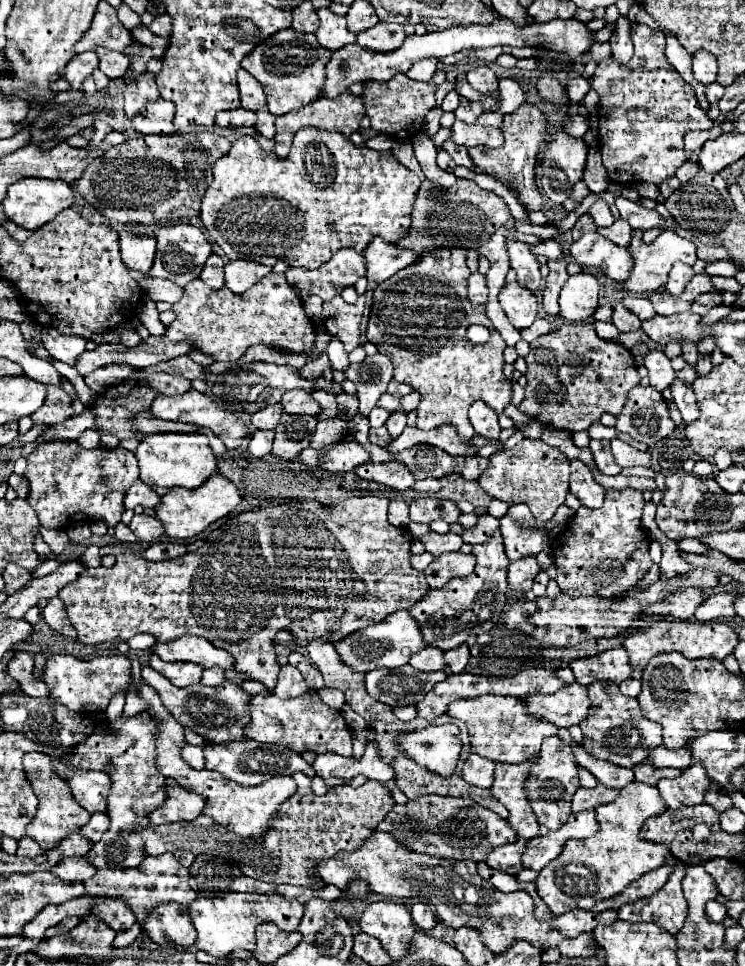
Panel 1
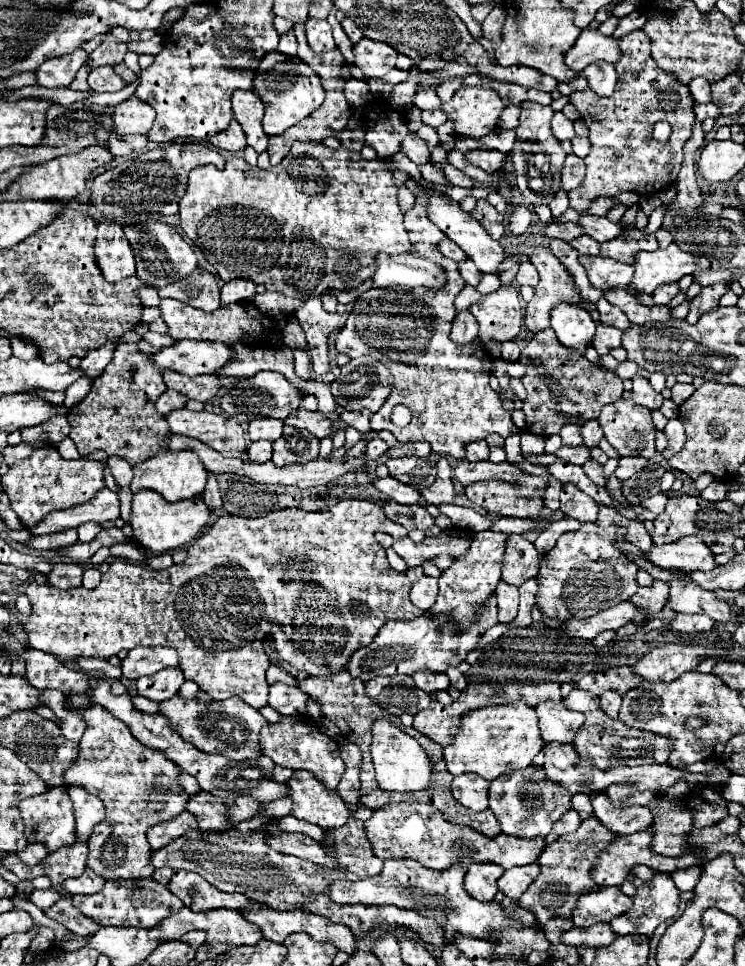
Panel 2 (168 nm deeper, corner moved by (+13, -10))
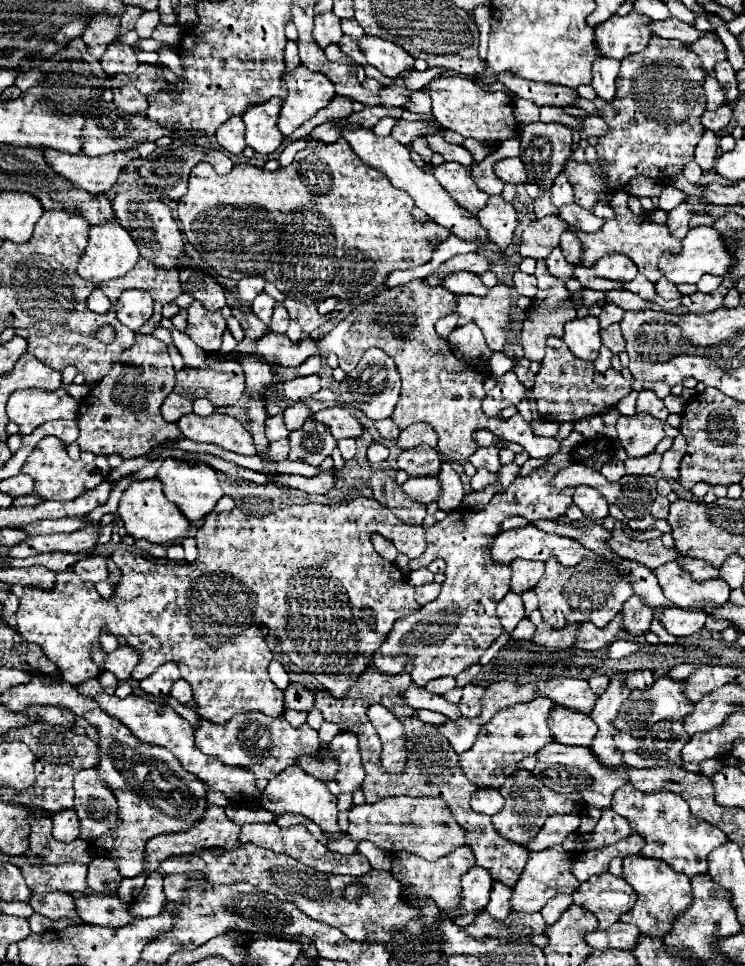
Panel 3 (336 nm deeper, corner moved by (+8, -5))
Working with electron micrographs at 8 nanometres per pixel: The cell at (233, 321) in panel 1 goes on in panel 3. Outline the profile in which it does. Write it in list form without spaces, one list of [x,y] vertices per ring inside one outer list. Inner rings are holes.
[[[192,302],[188,308],[188,328],[186,334],[206,352],[216,352],[222,344],[222,334],[226,330],[224,316],[220,312],[210,312],[202,304]]]

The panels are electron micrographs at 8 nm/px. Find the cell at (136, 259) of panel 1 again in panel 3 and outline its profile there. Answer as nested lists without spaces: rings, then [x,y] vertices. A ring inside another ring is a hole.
[[[116,220],[102,226],[92,226],[90,236],[88,236],[88,246],[82,252],[80,262],[78,262],[78,276],[84,280],[90,280],[92,284],[114,280],[130,272],[136,266],[138,258],[140,258],[140,252],[138,252],[136,242]]]

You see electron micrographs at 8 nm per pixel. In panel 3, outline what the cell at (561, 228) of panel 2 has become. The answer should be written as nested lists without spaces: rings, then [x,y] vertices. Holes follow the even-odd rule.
[[[546,216],[542,220],[532,222],[524,232],[522,232],[522,240],[520,240],[520,256],[522,258],[534,258],[534,260],[542,260],[546,258],[556,246],[558,240],[562,236],[562,232],[566,230],[566,222],[560,222],[556,216]]]

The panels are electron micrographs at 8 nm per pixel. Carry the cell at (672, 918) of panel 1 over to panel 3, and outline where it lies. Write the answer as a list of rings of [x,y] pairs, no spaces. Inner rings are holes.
[[[628,856],[622,862],[622,878],[636,890],[638,900],[636,900],[636,904],[634,904],[634,908],[630,912],[620,916],[620,920],[638,926],[640,932],[646,934],[646,936],[662,938],[664,934],[668,934],[672,930],[672,922],[694,900],[690,880],[684,874],[674,872],[662,860],[644,860],[642,856]]]

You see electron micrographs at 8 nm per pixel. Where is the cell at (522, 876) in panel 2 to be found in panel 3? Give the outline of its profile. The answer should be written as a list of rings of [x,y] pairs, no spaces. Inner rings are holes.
[[[494,884],[492,886],[492,894],[490,894],[490,902],[484,908],[490,916],[494,916],[494,920],[504,920],[510,914],[510,892],[512,888],[506,888],[504,884]]]

